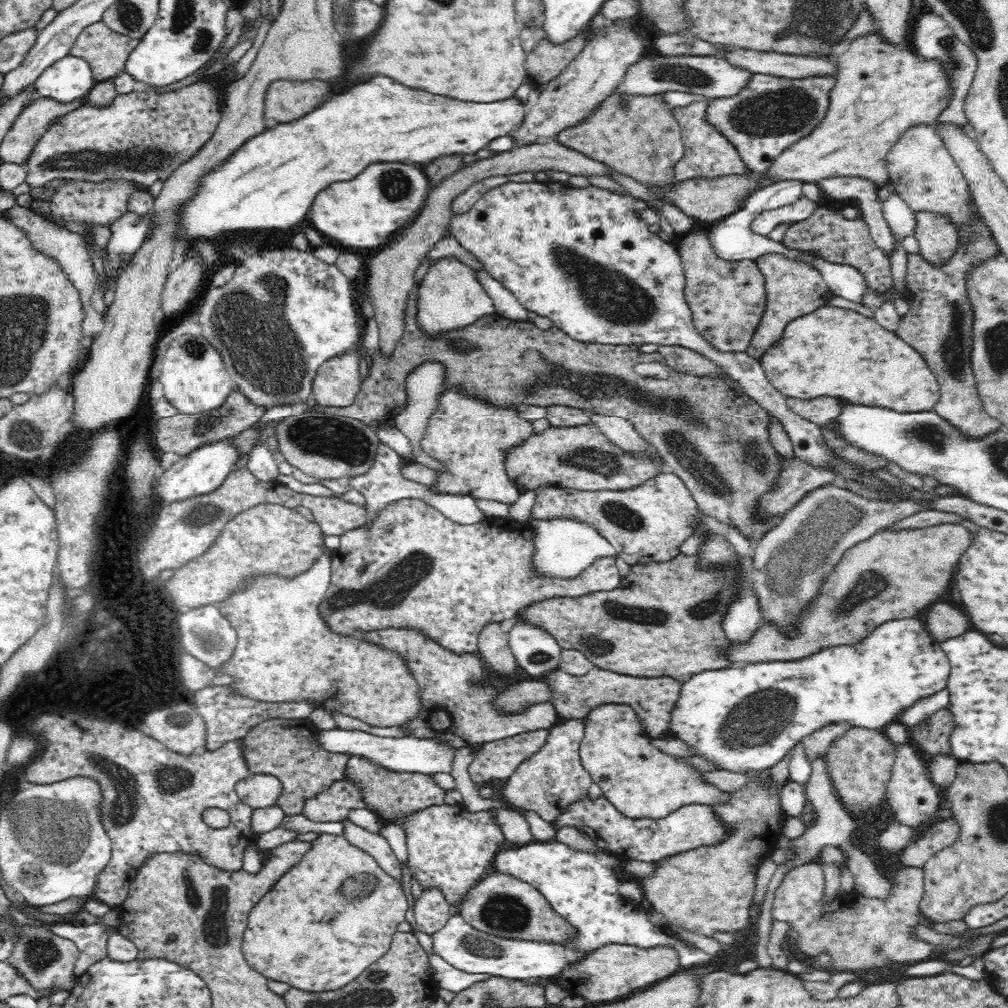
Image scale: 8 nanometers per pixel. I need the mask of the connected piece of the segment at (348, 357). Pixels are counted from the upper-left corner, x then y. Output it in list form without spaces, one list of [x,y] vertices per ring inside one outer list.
[[[356,349],[326,360],[313,381],[315,404],[336,408],[350,406],[363,382],[359,372],[360,360],[361,355]]]

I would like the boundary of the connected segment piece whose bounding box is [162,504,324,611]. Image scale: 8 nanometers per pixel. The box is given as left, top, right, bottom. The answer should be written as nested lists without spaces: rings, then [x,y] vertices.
[[[256,504],[244,512],[238,512],[224,524],[224,530],[216,538],[216,542],[208,548],[204,555],[174,569],[173,576],[162,583],[165,591],[174,602],[174,608],[200,609],[208,604],[220,604],[234,591],[247,587],[249,580],[256,575],[280,575],[282,577],[298,576],[306,572],[324,554],[324,534],[306,512],[301,509],[287,508],[279,504]]]

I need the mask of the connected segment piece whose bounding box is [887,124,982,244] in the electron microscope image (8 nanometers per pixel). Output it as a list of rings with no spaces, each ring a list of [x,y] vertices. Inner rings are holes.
[[[916,125],[907,128],[888,152],[887,171],[888,181],[893,184],[895,192],[913,211],[930,211],[950,217],[958,232],[957,244],[971,243],[973,238],[969,232],[969,222],[976,215],[982,216],[972,199],[968,181],[946,149],[942,137],[936,134],[934,125]]]

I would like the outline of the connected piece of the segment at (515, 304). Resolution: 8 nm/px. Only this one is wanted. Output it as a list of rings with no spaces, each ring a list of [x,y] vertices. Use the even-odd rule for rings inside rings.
[[[484,269],[475,271],[477,281],[484,287],[493,300],[495,312],[501,317],[516,321],[532,321],[526,310],[511,292],[508,292],[500,282],[494,280]]]

